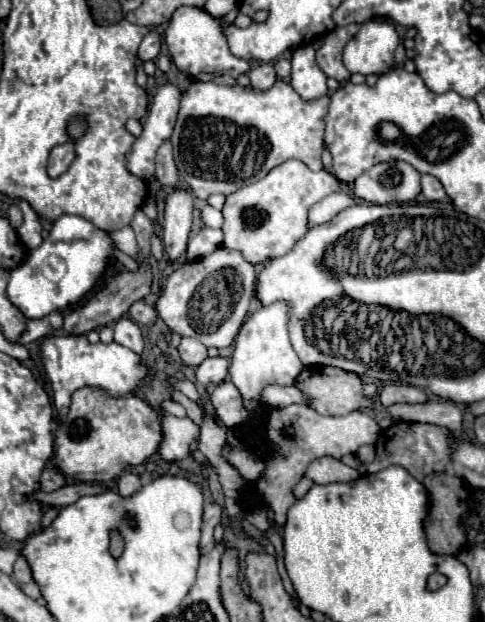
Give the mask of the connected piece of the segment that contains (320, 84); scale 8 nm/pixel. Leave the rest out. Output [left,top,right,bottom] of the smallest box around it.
[290,46,328,102]

